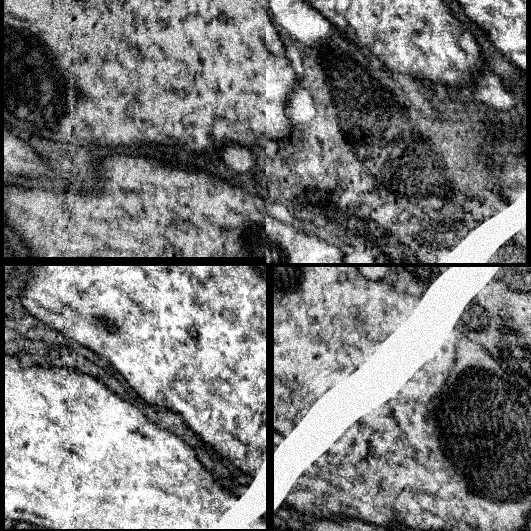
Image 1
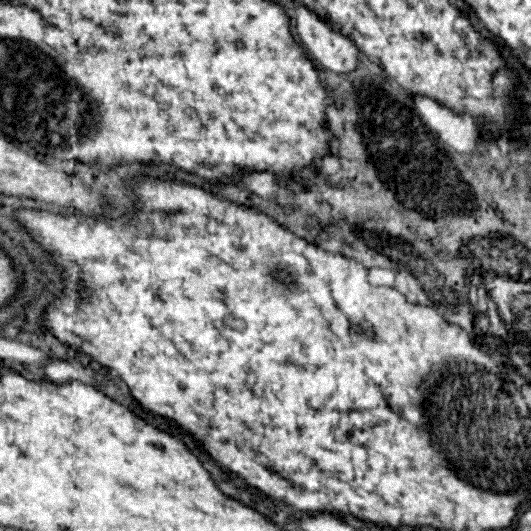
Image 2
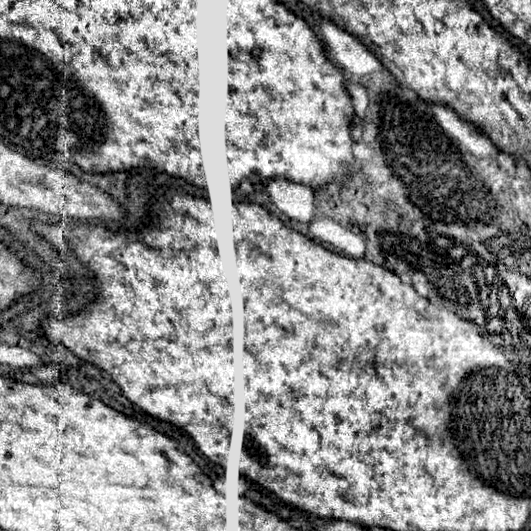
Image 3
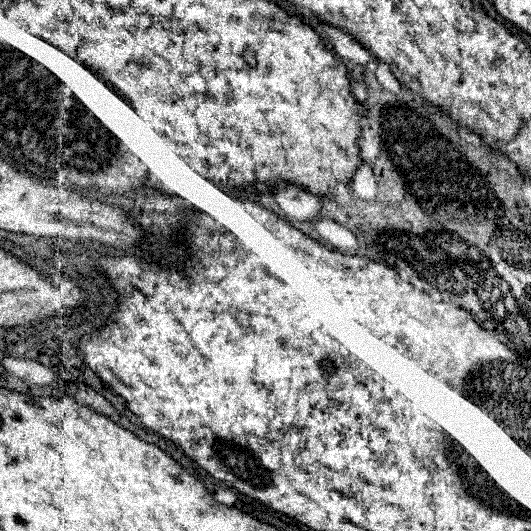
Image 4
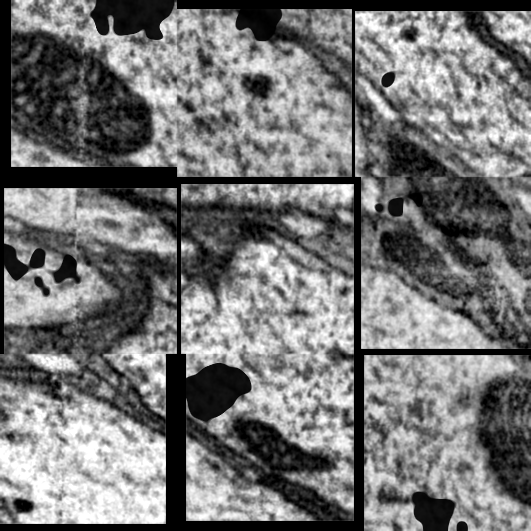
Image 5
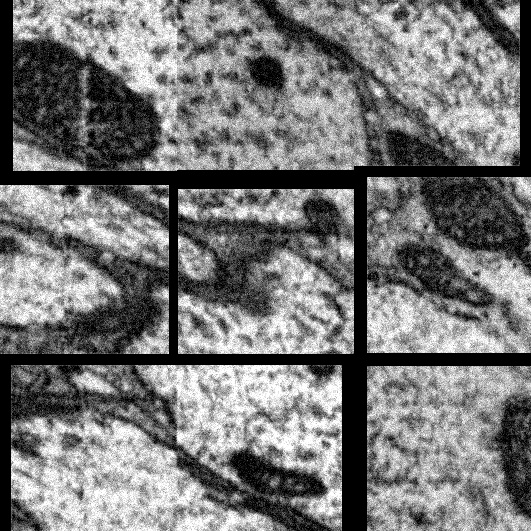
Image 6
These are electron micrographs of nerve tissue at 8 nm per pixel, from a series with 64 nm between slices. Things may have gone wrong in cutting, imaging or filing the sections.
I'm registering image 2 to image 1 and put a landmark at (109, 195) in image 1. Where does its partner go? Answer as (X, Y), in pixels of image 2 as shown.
(113, 211)

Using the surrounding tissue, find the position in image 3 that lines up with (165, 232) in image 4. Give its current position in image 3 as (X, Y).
(167, 220)

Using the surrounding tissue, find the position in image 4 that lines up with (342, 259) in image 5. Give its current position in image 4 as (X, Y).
(344, 245)

